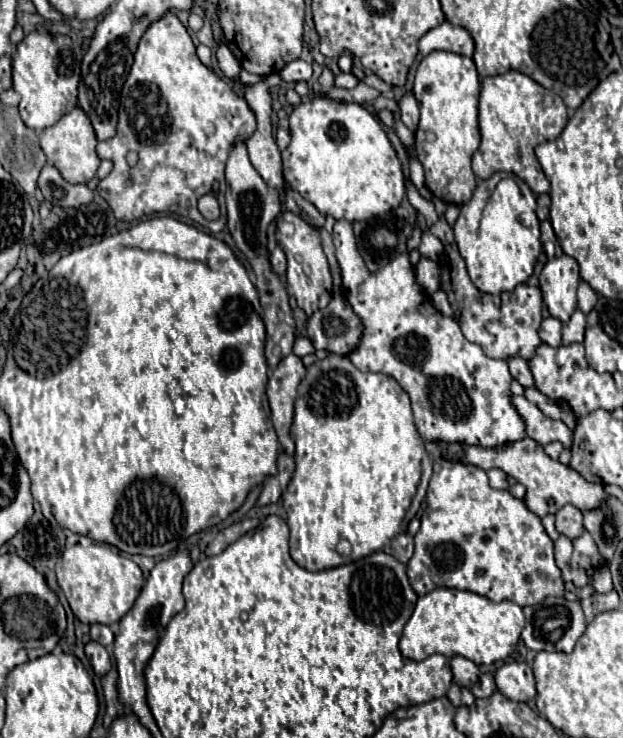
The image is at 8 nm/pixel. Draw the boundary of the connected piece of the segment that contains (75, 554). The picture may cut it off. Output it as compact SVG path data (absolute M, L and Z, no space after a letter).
M91 543L89 547L73 545L58 557L55 568L57 583L67 597L67 603L81 623L111 625L123 619L133 607L143 587L143 573L129 557L119 555L117 549L106 543Z

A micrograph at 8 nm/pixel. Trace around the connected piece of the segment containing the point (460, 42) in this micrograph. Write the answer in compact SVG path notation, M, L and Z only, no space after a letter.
M445 21L439 27L427 31L419 39L419 53L421 55L429 55L431 51L437 51L437 49L459 53L465 57L473 57L475 47L473 47L471 35L463 27L455 27L449 21Z

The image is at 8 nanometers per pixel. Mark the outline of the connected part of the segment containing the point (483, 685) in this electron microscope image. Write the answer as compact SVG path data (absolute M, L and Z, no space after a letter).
M483 673L479 677L479 681L471 687L471 693L475 697L489 697L493 691L497 689L495 681L493 681L493 675L491 673Z

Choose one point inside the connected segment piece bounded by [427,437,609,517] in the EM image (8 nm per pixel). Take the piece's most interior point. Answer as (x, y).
(550, 485)

